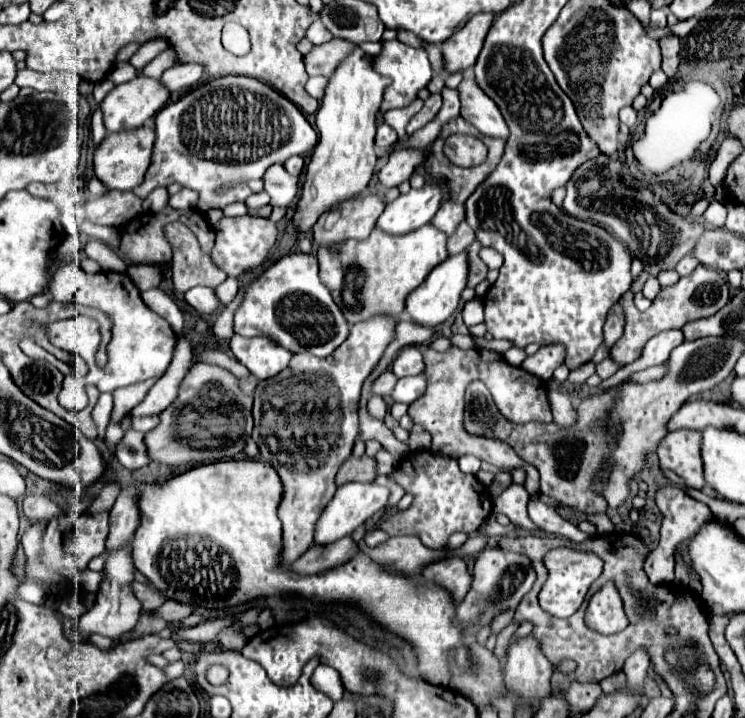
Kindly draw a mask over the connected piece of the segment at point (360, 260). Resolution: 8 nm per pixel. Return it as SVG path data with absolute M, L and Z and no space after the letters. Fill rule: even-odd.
M423 225L415 233L403 237L391 237L383 229L375 227L373 233L363 239L347 239L331 247L319 247L319 271L321 281L331 289L335 303L341 307L345 319L355 325L373 315L401 315L407 295L417 289L427 273L447 259L447 235L439 233L435 225Z

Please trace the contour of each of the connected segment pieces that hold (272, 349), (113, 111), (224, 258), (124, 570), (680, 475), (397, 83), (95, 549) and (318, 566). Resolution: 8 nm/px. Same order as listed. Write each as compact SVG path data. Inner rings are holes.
M241 337L231 339L233 355L259 379L269 379L289 367L291 353L267 337Z
M137 75L133 81L115 85L111 89L111 93L101 101L101 111L103 111L103 123L105 129L109 133L121 133L121 131L129 131L129 129L139 129L145 125L145 121L149 121L159 109L165 107L169 99L169 91L157 81L157 79L149 79L143 75Z
M251 215L233 217L233 219L225 217L223 221L219 221L215 225L215 233L217 233L217 241L211 251L211 257L227 275L233 275L233 277L241 277L245 273L249 273L251 269L255 269L257 265L261 265L277 239L275 223L271 223L269 219L251 217ZM257 219L259 219L259 223L257 223Z
M131 543L121 545L117 551L105 551L103 559L105 559L105 567L103 567L105 579L103 579L99 591L97 591L95 605L79 619L77 643L89 641L91 633L101 633L101 635L107 635L111 639L123 637L139 621L141 603L137 601L137 597L131 591L131 583L135 579L135 565L133 565L133 557L131 557Z
M679 429L671 431L659 445L657 457L663 477L681 489L701 489L703 481L703 463L701 463L701 433Z
M395 39L395 41L383 41L383 51L381 51L379 57L375 57L373 67L381 75L391 77L391 85L385 89L385 99L383 99L383 105L381 105L383 113L389 111L389 109L395 109L395 107L409 105L417 97L419 89L427 87L427 83L431 81L431 75L433 75L431 63L427 59L427 51L425 49L409 47L409 45L401 43L399 39Z
M109 511L79 515L71 531L65 531L61 549L69 553L71 559L75 561L75 567L83 571L95 555L103 553L107 533L109 533Z
M347 535L331 545L311 545L311 549L307 549L307 553L303 553L291 569L297 573L321 573L349 561L353 553L357 553L357 543L351 535Z

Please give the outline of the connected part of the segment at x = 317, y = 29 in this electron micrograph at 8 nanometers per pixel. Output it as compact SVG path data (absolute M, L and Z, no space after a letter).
M313 21L313 23L309 25L309 29L307 29L307 39L309 39L313 45L323 45L323 43L331 41L333 37L331 37L331 33L325 29L323 23Z

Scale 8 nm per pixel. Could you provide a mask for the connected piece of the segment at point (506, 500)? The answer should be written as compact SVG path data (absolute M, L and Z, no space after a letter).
M511 485L503 491L503 499L495 503L495 513L503 513L511 519L513 525L525 531L541 531L527 515L527 504L530 495L523 485Z

